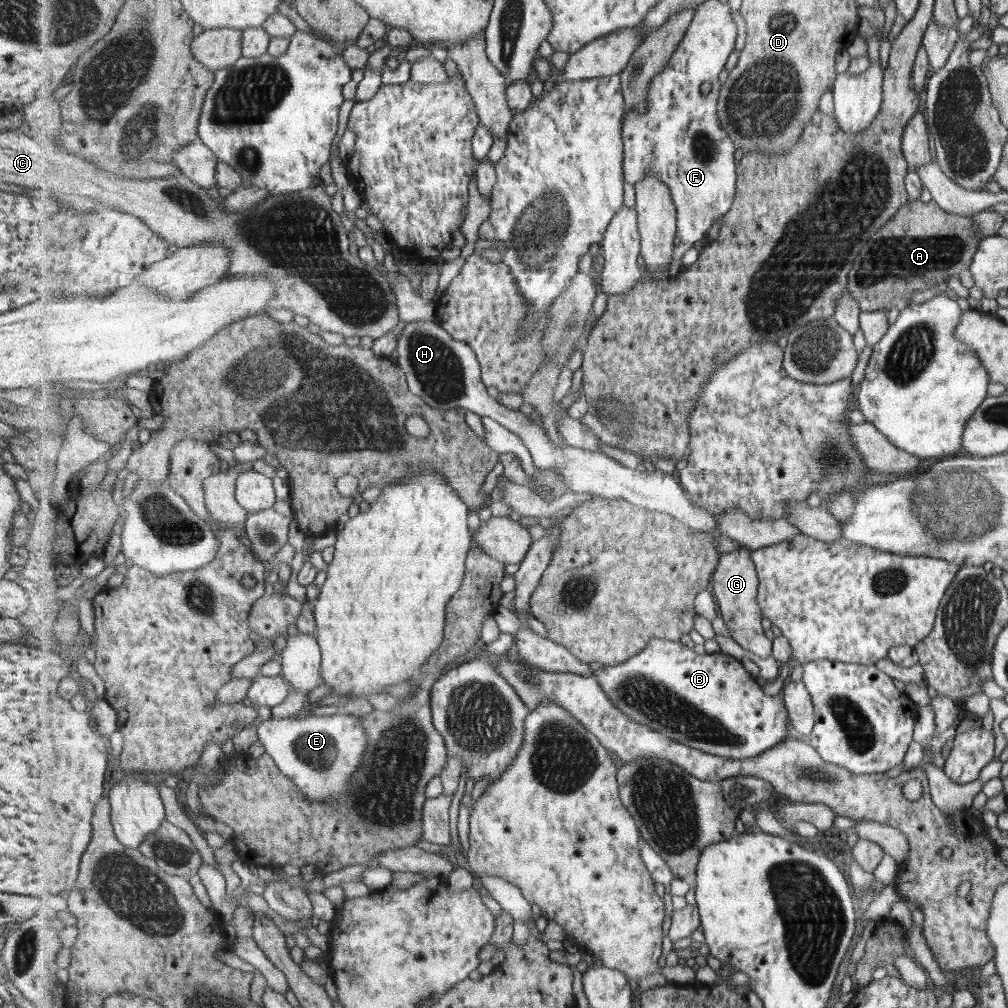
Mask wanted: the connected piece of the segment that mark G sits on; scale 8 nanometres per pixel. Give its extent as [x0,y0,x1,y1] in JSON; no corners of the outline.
[712,547,773,658]

